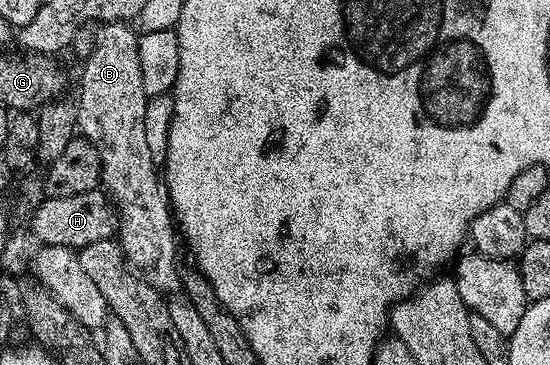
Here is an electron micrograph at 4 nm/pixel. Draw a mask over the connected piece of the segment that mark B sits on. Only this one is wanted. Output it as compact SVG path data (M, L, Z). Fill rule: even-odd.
M109 22L100 29L98 34L97 45L91 52L90 56L83 60L83 66L85 69L81 72L81 93L77 96L77 102L75 102L75 109L77 114L77 128L79 129L80 135L84 139L90 140L95 146L95 150L99 154L101 159L101 183L100 187L104 189L110 200L113 202L114 208L117 209L119 217L119 243L121 249L125 251L125 260L129 264L130 268L141 277L142 280L157 289L162 294L173 294L169 292L178 291L181 288L181 272L179 267L177 268L177 240L179 244L179 232L175 227L175 217L173 215L173 209L169 206L169 194L165 191L165 185L162 177L159 175L159 164L153 161L155 156L155 149L151 146L147 146L147 139L145 130L145 115L147 114L147 106L145 91L143 90L143 78L139 71L139 46L137 45L138 33L132 32L129 29L130 25L125 22Z

